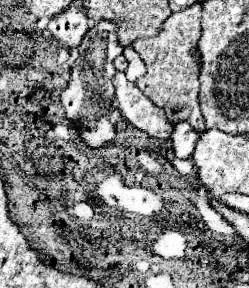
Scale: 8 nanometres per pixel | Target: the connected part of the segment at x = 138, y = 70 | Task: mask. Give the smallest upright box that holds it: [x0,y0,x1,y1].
[124,47,146,82]

